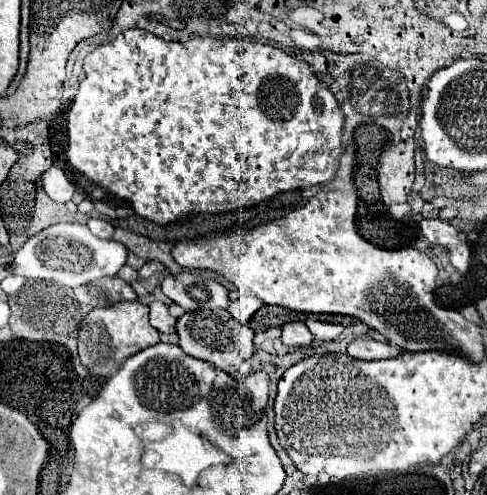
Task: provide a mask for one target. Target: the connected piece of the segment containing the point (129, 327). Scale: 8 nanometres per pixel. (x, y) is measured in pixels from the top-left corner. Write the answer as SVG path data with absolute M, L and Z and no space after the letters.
M117 302L107 308L93 308L79 324L77 350L81 364L91 374L113 376L135 352L159 342L159 332L149 324L149 308L141 302Z

